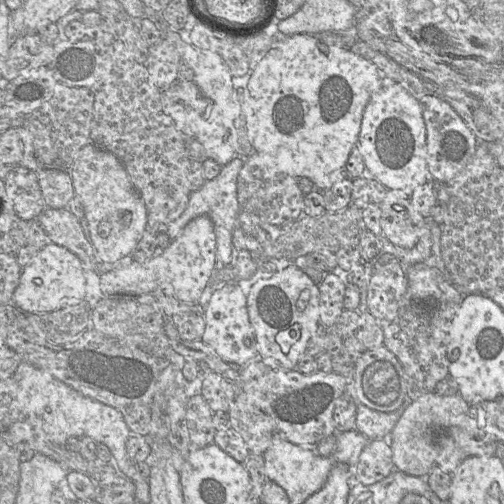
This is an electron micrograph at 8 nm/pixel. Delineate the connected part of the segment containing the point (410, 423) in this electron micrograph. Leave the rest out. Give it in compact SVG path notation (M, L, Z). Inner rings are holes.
M433 392L407 402L400 418L388 436L395 469L413 476L426 477L436 465L437 449L432 433L436 428L448 429L458 424L461 417L468 412L469 404L463 400L459 393L437 395Z

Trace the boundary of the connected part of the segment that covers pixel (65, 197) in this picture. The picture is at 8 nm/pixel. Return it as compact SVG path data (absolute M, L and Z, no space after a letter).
M41 168L38 175L46 208L68 208L75 196L71 173L61 169Z

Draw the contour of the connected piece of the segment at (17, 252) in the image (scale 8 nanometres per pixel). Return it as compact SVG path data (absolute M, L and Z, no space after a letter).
M37 218L19 219L2 235L2 252L15 257L24 268L49 243L52 241Z

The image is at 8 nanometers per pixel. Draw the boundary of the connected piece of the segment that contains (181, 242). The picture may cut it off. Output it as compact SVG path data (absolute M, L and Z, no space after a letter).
M206 215L198 216L194 218L193 220L191 220L185 226L182 233L176 239L174 239L166 249L163 250L162 254L155 255L151 259L145 262L133 261L132 263L130 263L129 265L125 267L111 269L109 271L103 272L100 276L100 289L105 296L139 296L139 295L153 293L153 292L171 291L172 295L174 295L180 303L186 303L186 304L198 303L202 295L202 292L208 285L212 274L216 270L216 247L217 247L216 235L215 235L214 225L213 225L212 220Z

